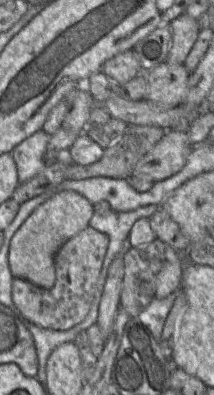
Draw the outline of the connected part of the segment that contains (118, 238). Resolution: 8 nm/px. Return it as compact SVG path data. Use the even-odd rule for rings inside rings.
M156 204L139 207L128 212L111 211L108 215L93 214L89 226L108 236L108 246L98 278L95 296L91 308L85 319L79 323L79 329L73 334L72 339L81 331L86 331L97 322L98 308L103 294L108 268L115 257L124 254L132 248L128 243L128 236L133 224L141 218L149 218L160 207Z

